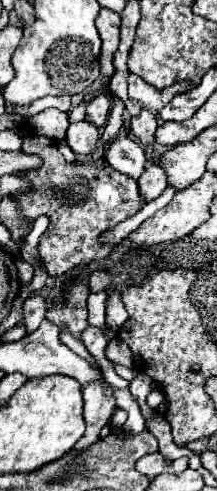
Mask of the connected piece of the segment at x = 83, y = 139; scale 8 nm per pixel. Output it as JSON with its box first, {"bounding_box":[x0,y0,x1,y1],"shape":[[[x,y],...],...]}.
{"bounding_box":[66,122,100,154],"shape":[[[72,122],[66,134],[66,142],[68,146],[78,152],[78,154],[92,154],[96,150],[100,138],[100,130],[98,126],[94,126],[92,122]]]}

